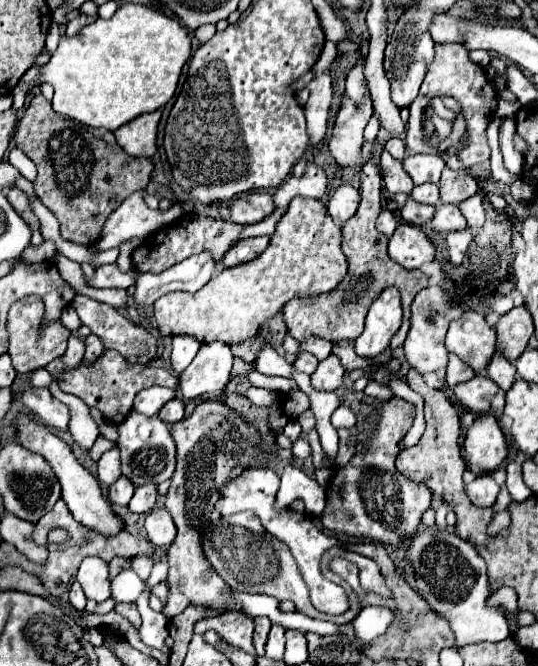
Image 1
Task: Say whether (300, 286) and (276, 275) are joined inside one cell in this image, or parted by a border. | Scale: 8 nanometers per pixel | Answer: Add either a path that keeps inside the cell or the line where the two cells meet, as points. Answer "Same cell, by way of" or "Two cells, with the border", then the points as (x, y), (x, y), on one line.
Same cell, by way of (288, 280)

